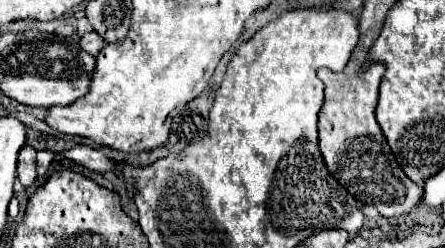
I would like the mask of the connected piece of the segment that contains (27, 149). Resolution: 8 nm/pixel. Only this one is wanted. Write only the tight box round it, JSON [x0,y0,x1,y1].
[17,144,37,186]

